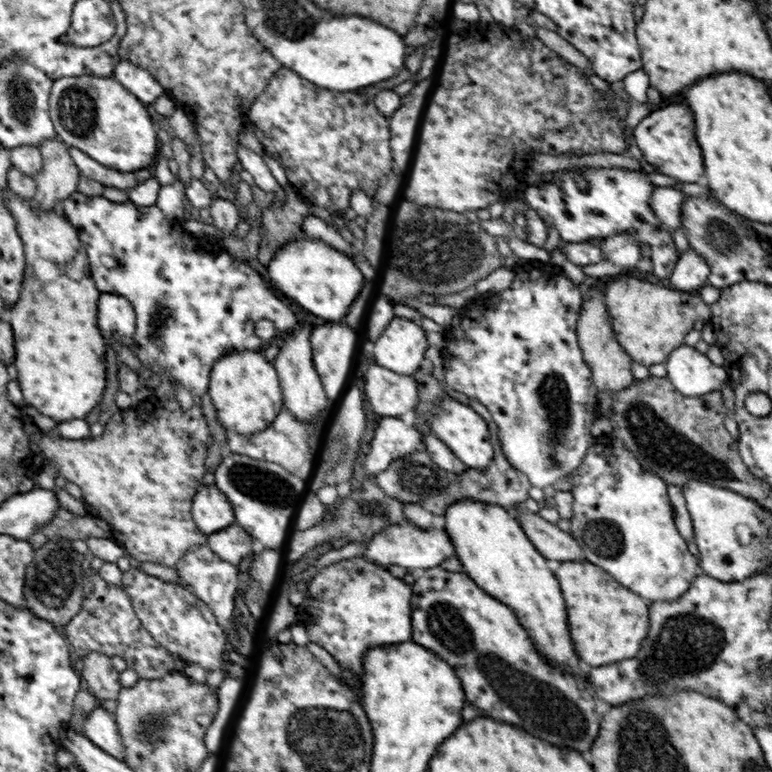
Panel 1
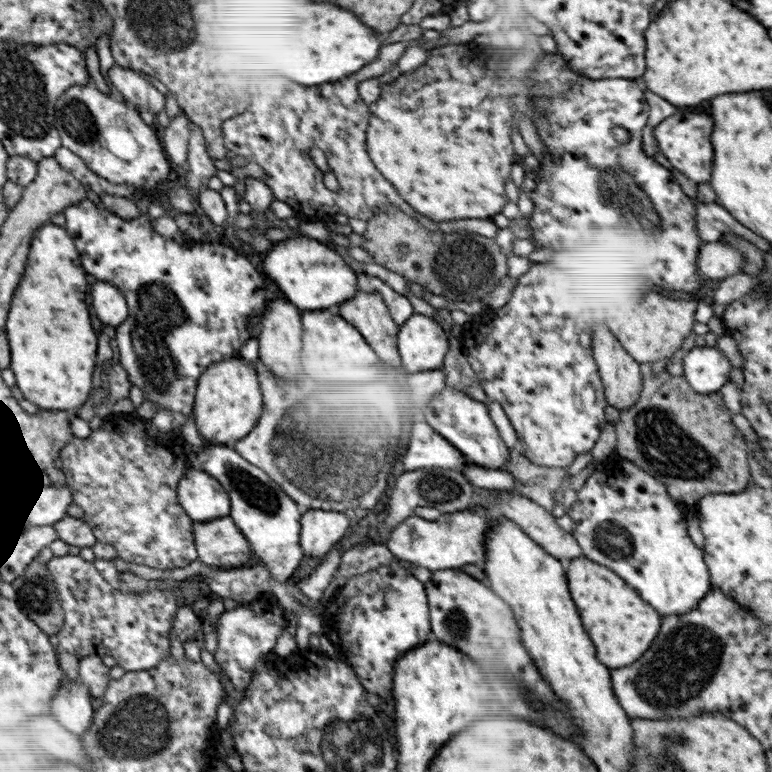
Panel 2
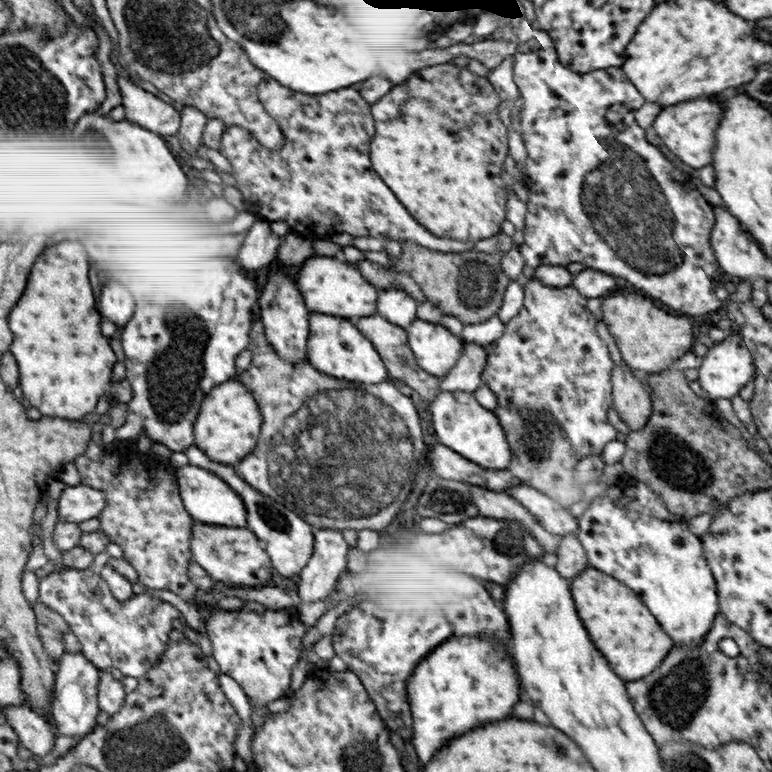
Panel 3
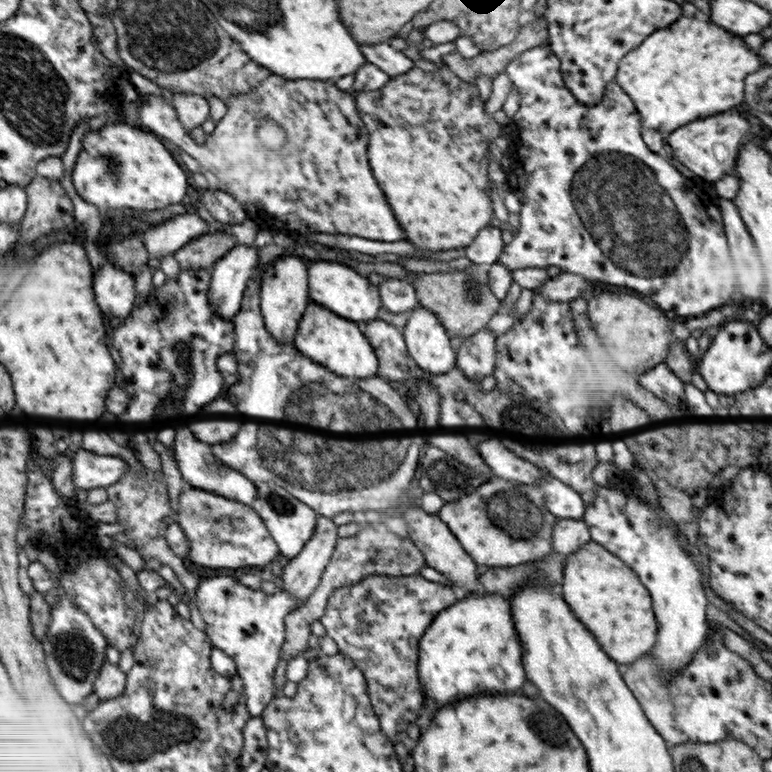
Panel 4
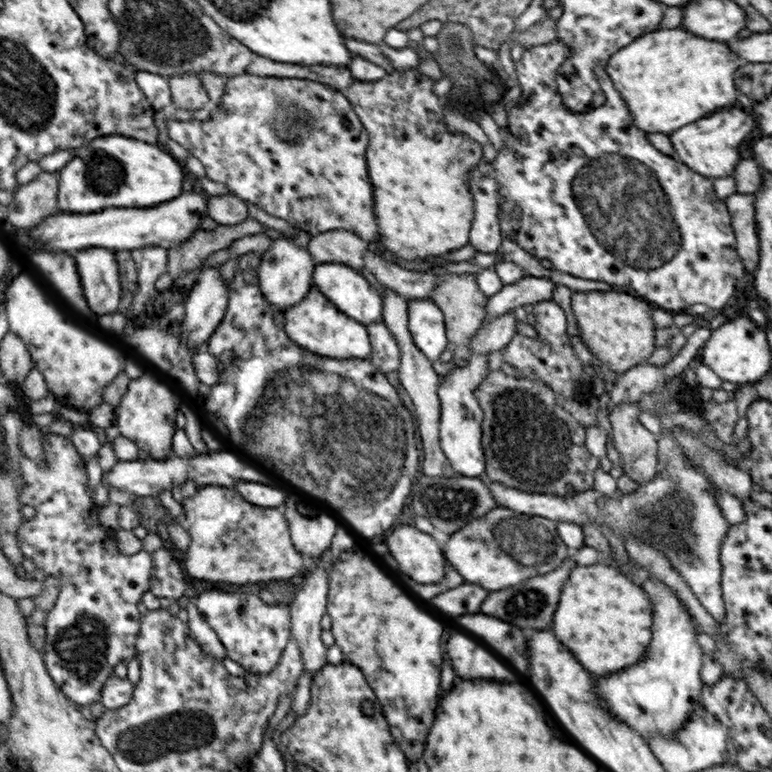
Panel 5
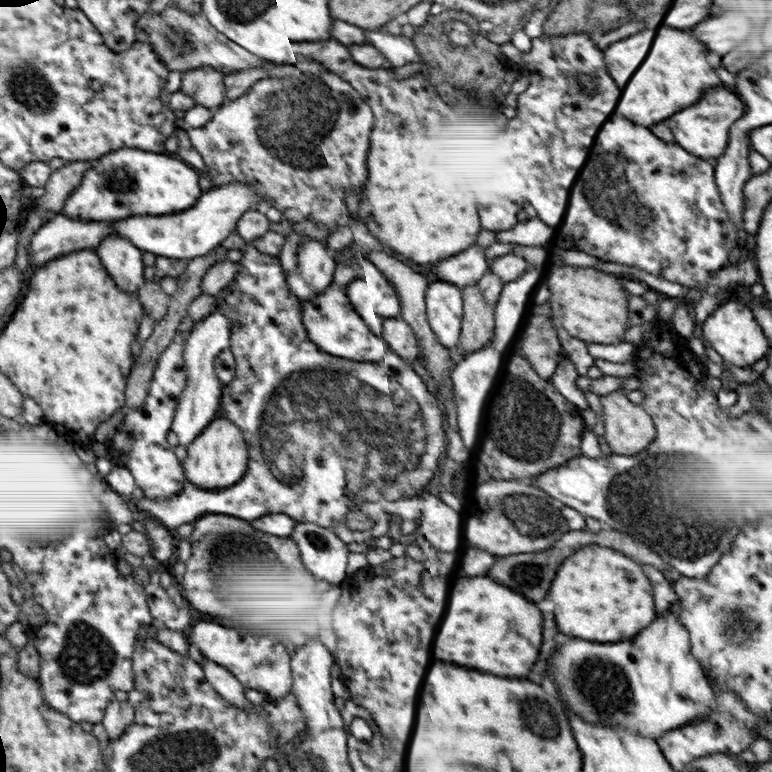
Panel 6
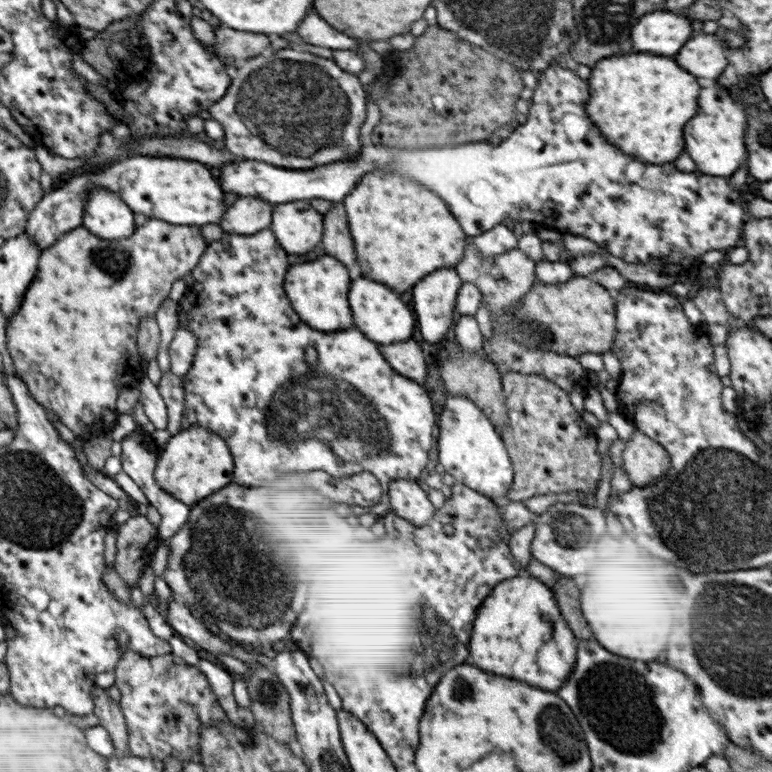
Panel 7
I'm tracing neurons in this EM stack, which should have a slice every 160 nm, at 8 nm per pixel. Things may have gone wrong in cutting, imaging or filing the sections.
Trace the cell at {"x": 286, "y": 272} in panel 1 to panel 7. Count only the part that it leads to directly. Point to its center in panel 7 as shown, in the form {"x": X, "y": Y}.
{"x": 378, "y": 311}

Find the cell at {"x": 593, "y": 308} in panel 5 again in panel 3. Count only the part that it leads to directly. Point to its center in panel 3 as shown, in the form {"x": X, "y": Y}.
{"x": 650, "y": 341}

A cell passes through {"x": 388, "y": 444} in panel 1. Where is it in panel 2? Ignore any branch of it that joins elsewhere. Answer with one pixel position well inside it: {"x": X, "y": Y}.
{"x": 427, "y": 450}

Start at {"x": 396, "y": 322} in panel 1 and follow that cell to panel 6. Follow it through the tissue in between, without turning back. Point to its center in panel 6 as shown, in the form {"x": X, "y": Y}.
{"x": 444, "y": 304}

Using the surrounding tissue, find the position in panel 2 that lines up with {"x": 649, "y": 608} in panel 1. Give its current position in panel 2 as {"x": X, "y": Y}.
{"x": 656, "y": 610}

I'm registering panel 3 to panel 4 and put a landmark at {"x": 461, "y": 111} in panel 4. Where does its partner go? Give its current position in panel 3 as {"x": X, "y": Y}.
{"x": 467, "y": 112}

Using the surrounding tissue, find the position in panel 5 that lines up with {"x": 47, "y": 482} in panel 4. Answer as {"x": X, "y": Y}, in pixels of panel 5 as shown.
{"x": 56, "y": 492}

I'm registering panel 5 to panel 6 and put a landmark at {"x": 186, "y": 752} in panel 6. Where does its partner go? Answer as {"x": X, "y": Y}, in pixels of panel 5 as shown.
{"x": 181, "y": 732}

